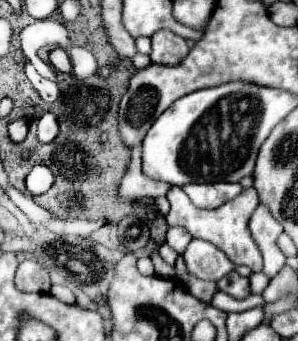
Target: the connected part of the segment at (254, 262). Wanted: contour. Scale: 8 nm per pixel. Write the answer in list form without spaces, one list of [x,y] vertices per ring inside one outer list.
[[[173,187],[169,193],[167,193],[167,199],[171,203],[171,211],[169,215],[165,217],[169,225],[179,225],[183,229],[187,229],[191,233],[191,237],[197,237],[197,239],[203,239],[203,241],[209,241],[213,243],[217,249],[221,249],[233,263],[237,265],[244,265],[249,267],[254,273],[261,272],[263,269],[263,258],[261,251],[257,249],[257,243],[253,241],[251,233],[249,233],[249,217],[251,213],[255,211],[257,203],[259,203],[259,195],[257,191],[251,187],[251,189],[245,189],[239,197],[227,201],[225,205],[217,207],[217,209],[197,209],[189,197],[181,191],[181,187]]]

